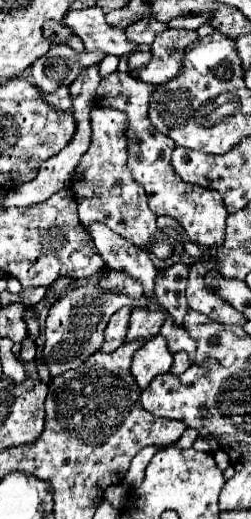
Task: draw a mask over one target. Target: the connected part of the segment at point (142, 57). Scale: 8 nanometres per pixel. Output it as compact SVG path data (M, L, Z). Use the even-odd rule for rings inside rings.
M145 51L145 53L133 53L129 59L127 59L127 65L129 65L129 69L137 69L137 67L141 67L141 65L147 65L151 61L151 53L149 51Z

